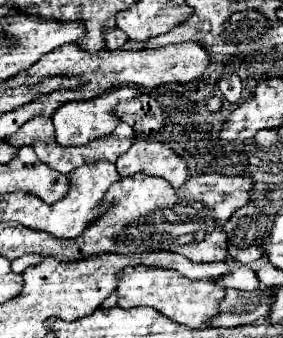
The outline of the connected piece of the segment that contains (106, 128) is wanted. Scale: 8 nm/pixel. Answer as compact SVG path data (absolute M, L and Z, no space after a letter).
M122 87L116 93L106 93L106 95L94 97L92 101L84 101L84 103L64 103L60 109L54 111L54 115L51 118L54 127L56 127L56 141L58 141L58 145L64 145L64 147L86 145L86 143L90 143L90 141L94 141L98 137L104 137L104 135L112 133L114 127L120 123L120 119L114 113L116 105L120 101L132 99L136 95L138 95L136 89Z

